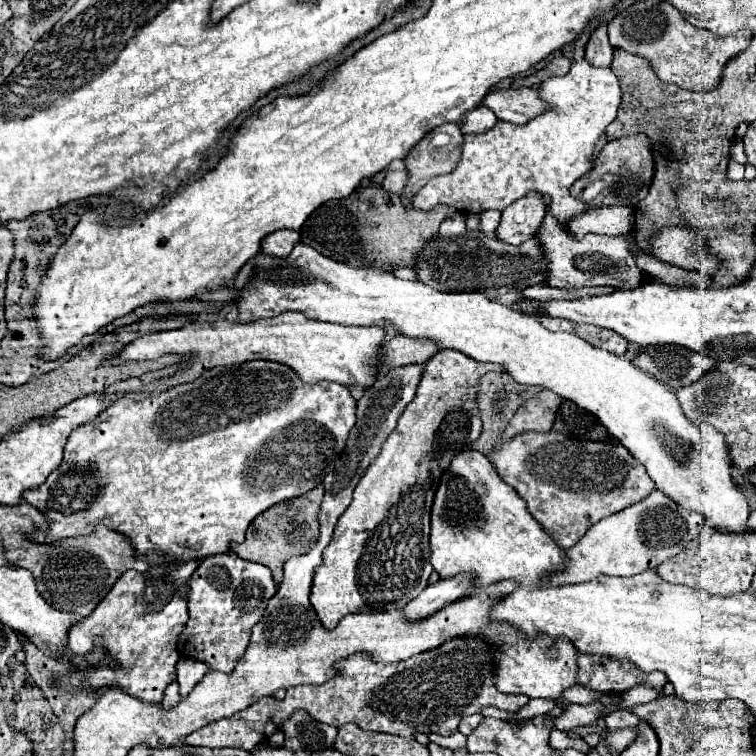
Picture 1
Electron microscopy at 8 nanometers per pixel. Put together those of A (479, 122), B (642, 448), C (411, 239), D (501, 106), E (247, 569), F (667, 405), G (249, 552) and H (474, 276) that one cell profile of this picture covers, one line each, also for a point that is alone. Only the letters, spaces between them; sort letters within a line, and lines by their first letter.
A
B F
C
D
E
G
H

